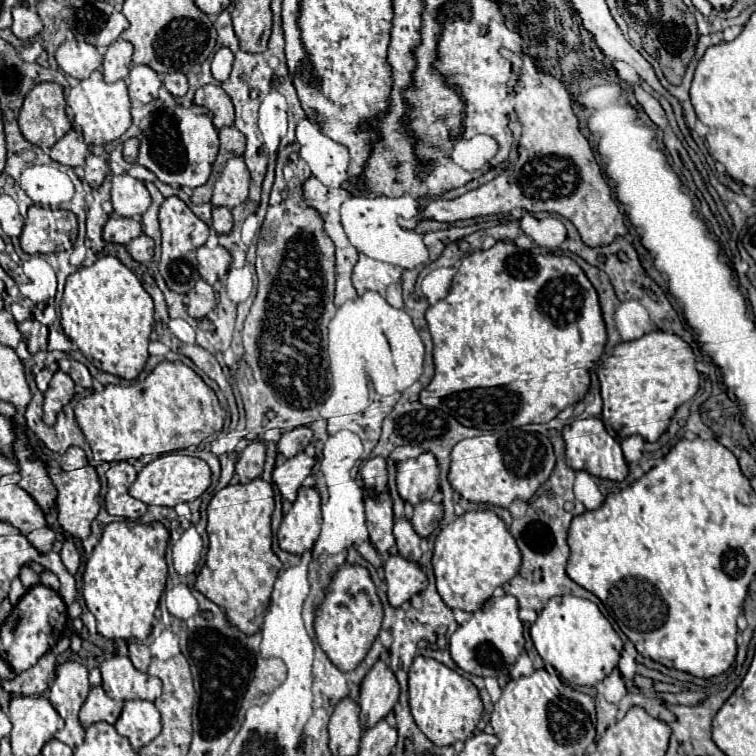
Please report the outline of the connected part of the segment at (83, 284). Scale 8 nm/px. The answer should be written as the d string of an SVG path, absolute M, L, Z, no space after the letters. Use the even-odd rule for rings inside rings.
M103 256L93 266L79 268L67 278L65 294L61 300L61 326L69 340L97 370L125 380L135 380L149 358L147 346L153 328L153 300L139 278L125 264L121 264L115 256Z

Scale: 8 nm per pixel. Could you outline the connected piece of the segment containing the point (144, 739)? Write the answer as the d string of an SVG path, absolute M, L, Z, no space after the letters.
M129 700L115 722L115 728L137 752L161 732L161 715L149 700Z

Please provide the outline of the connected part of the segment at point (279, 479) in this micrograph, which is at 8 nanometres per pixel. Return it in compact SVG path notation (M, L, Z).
M301 452L293 458L281 460L275 466L273 482L285 500L293 502L297 498L297 490L299 490L301 482L311 474L313 464L315 464L315 458L309 458L305 452Z

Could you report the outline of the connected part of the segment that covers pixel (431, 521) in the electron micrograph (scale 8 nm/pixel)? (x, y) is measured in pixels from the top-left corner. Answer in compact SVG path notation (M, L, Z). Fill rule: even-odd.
M427 500L427 502L421 502L421 504L415 506L411 524L413 524L415 532L417 532L421 538L427 538L427 536L439 526L441 518L443 518L443 506Z

